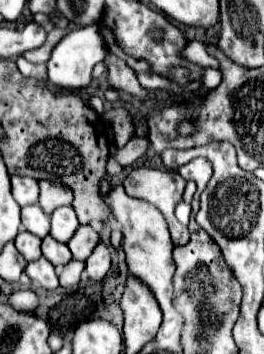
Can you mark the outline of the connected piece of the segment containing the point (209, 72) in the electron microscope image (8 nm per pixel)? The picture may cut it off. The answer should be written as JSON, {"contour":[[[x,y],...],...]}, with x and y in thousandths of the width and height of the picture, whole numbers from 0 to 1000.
{"contour":[[[777,189],[777,195],[769,195],[769,212],[761,212],[746,229],[754,229],[769,246],[784,246],[784,251],[814,251],[822,234],[830,234],[830,223],[837,223],[837,212],[830,212],[822,195]]]}

